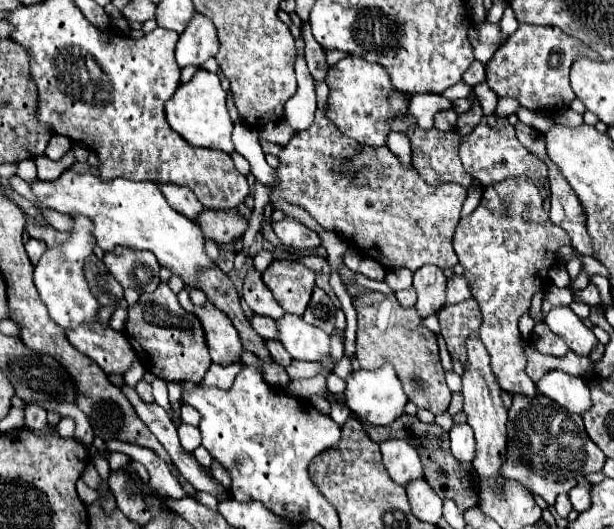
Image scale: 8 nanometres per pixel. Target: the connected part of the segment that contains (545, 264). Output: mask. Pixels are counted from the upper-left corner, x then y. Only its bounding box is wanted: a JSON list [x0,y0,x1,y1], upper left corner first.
[453,176,571,396]

